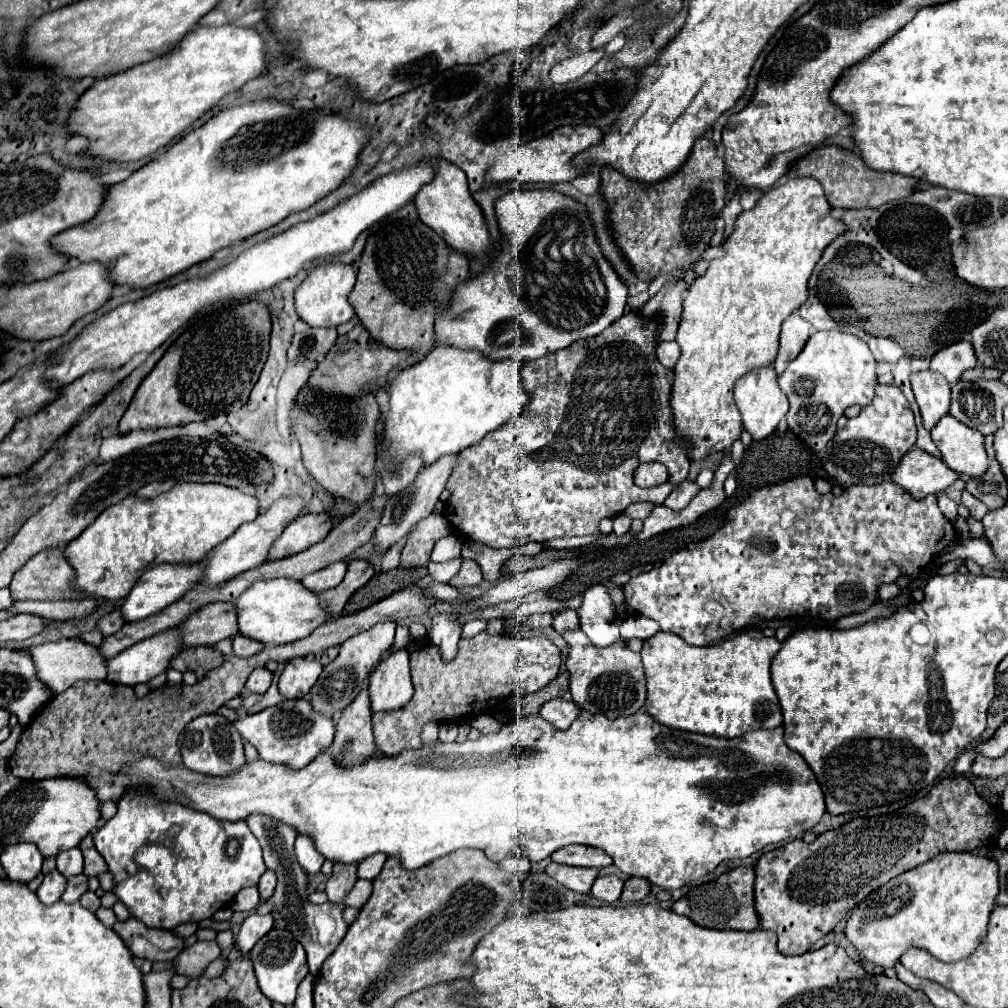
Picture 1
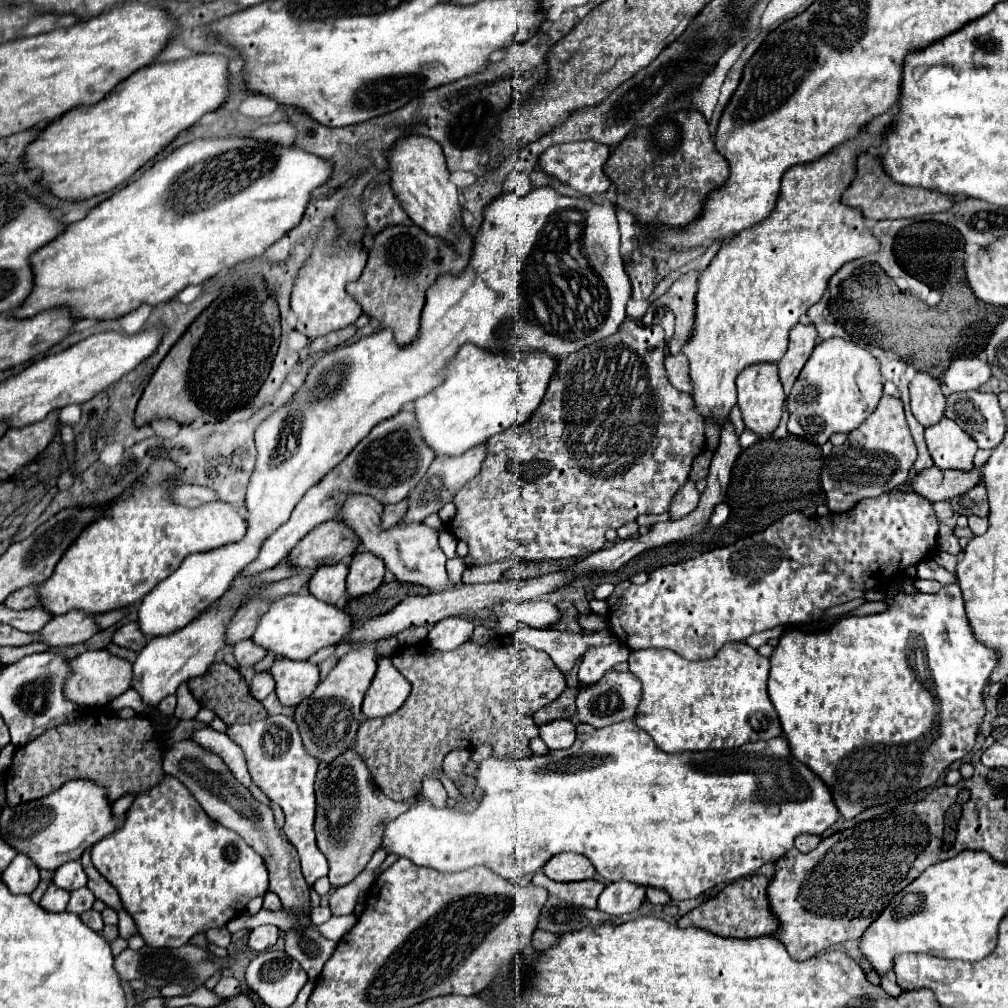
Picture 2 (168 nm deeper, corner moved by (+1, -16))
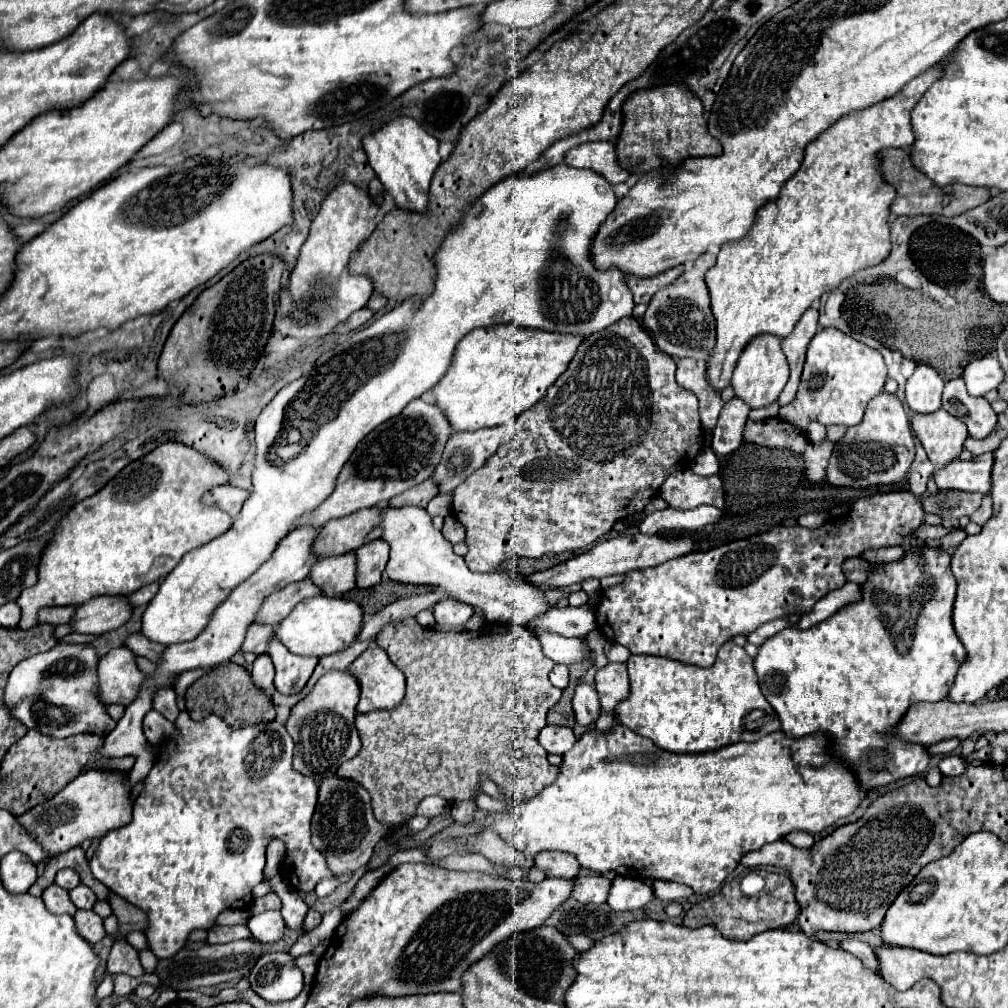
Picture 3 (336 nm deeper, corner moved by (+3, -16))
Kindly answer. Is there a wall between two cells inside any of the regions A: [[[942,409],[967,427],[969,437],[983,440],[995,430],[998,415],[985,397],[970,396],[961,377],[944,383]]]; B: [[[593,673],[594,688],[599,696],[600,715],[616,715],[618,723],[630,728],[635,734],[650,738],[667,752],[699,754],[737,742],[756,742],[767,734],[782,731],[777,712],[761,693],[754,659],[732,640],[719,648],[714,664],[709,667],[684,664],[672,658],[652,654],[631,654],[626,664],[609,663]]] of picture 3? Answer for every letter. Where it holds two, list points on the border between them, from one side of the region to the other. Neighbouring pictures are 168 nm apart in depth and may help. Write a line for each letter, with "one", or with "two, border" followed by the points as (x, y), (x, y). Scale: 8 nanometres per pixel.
A: one
B: two, border (626, 664), (629, 693), (615, 708), (616, 714)

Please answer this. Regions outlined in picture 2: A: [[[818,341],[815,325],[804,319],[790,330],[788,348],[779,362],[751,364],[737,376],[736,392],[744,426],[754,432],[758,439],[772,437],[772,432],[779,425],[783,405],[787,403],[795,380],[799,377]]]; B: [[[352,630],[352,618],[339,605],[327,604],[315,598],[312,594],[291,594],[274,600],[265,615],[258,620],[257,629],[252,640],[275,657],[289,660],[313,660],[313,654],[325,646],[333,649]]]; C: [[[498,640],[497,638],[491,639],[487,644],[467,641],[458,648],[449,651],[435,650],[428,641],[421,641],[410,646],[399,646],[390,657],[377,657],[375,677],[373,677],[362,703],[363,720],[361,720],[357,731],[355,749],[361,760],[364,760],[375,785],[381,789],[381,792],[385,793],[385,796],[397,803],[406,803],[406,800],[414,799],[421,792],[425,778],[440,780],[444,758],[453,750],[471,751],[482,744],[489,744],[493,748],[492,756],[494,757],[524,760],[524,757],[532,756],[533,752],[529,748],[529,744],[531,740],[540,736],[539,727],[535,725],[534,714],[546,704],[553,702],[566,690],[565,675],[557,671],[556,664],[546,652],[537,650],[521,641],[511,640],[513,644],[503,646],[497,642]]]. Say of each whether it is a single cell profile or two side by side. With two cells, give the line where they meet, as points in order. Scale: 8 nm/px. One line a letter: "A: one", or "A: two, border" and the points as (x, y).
A: two, border (776, 362), (780, 383), (787, 397)
B: one
C: two, border (390, 657), (390, 661), (410, 684), (410, 691), (402, 705), (391, 714), (363, 718)

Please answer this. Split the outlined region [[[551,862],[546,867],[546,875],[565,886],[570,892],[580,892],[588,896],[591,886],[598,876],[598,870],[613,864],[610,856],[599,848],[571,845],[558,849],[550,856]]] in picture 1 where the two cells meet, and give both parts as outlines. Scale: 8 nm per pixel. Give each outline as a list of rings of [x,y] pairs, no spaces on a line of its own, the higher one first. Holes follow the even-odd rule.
[[[571,845],[558,849],[550,856],[551,861],[567,866],[576,866],[581,868],[608,868],[613,864],[610,856],[599,848],[591,846]]]
[[[553,861],[547,865],[545,872],[555,882],[565,886],[568,892],[570,890],[580,892],[580,894],[584,894],[582,897],[588,896],[594,880],[596,880],[596,877],[599,877],[598,869],[567,866]]]

